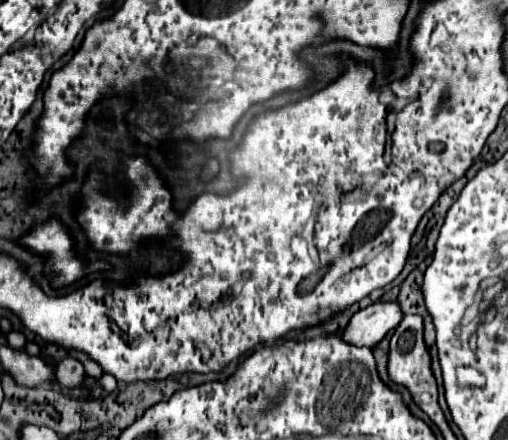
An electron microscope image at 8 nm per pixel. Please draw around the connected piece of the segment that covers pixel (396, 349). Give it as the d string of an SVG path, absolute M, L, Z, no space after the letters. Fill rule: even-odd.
M408 314L404 316L404 320L398 324L392 340L390 340L390 360L388 360L388 374L392 378L392 382L406 386L416 404L432 418L432 422L442 424L446 422L440 406L438 406L438 390L436 390L436 378L432 374L432 366L430 366L430 352L424 344L424 320L418 314ZM422 396L428 396L428 400L422 400Z

